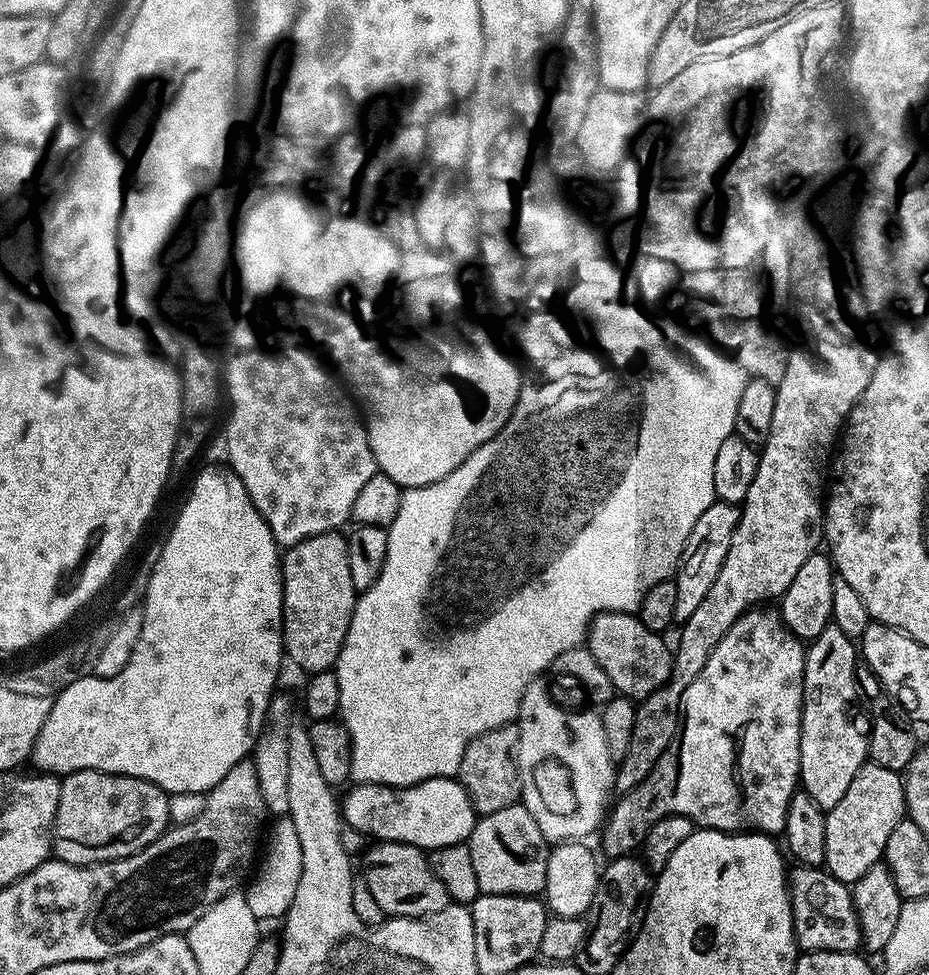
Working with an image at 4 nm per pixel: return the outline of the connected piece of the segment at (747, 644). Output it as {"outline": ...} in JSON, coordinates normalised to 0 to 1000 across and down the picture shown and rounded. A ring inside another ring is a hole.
{"outline":[[[815,622],[801,628],[781,646],[777,658],[764,667],[764,675],[760,675],[760,683],[756,683],[756,691],[747,695],[747,699],[737,702],[734,720],[732,721],[732,745],[728,758],[715,770],[713,777],[704,786],[702,793],[677,812],[666,817],[667,822],[653,834],[652,844],[649,846],[651,879],[662,880],[684,875],[693,865],[693,857],[702,848],[718,837],[737,837],[745,841],[746,846],[753,849],[766,849],[771,853],[820,853],[823,855],[843,854],[846,847],[846,831],[850,827],[850,818],[859,811],[861,803],[861,742],[863,741],[863,724],[865,723],[865,671],[867,657],[861,656],[844,641],[844,635],[839,627],[831,628],[827,622]]]}

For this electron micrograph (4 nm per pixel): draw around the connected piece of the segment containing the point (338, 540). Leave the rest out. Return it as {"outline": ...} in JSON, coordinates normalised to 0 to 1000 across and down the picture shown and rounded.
{"outline":[[[360,545],[335,550],[313,559],[304,570],[306,668],[327,691],[351,689],[361,682],[383,625],[385,608],[377,597],[372,553],[366,549]]]}

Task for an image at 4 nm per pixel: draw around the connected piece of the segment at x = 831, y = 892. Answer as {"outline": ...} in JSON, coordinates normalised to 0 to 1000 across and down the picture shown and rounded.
{"outline":[[[857,888],[848,896],[848,916],[855,942],[855,958],[858,973],[865,976],[921,976],[927,971],[926,947],[919,933],[917,913],[902,901],[898,901],[886,889],[867,890]]]}

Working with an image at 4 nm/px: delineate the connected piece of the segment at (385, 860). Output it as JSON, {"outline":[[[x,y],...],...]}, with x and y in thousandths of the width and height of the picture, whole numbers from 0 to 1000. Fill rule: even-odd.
{"outline":[[[410,862],[392,878],[390,902],[403,917],[407,929],[411,929],[418,942],[463,942],[482,930],[484,924],[480,909],[471,905],[471,896],[463,892],[457,871],[433,864]]]}

